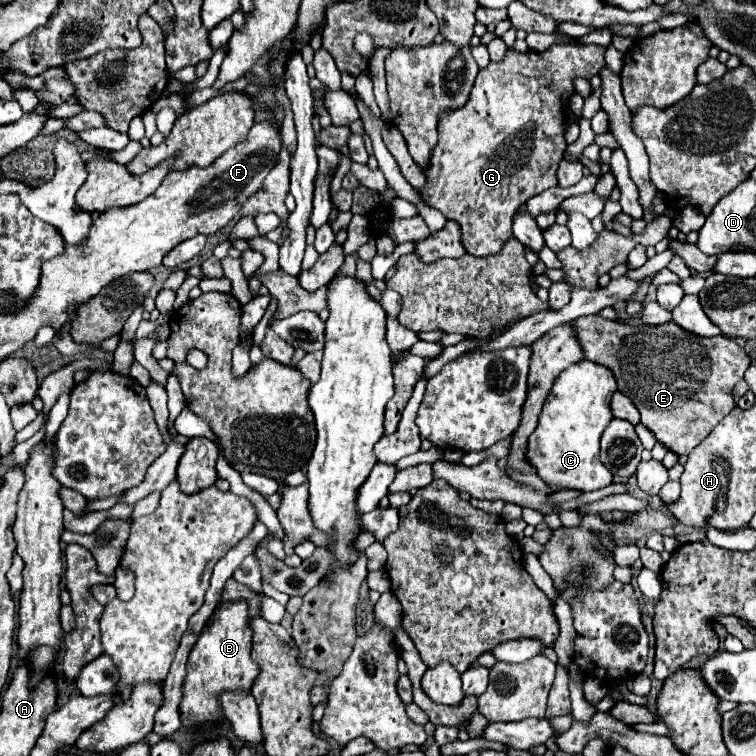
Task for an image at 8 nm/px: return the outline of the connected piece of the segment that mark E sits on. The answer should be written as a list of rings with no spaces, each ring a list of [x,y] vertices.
[[[582,316],[572,324],[584,358],[608,366],[656,440],[678,456],[690,454],[712,428],[736,406],[732,388],[750,366],[750,356],[728,336],[702,338],[668,322],[660,326]]]

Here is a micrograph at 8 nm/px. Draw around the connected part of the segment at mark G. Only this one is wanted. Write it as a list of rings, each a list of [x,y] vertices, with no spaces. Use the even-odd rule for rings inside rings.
[[[552,44],[546,52],[508,50],[500,62],[490,62],[486,68],[480,68],[470,100],[460,110],[450,112],[450,116],[442,116],[438,124],[440,140],[432,152],[430,172],[426,172],[428,184],[420,194],[449,221],[438,234],[430,234],[424,242],[418,242],[416,254],[422,262],[460,258],[466,252],[474,256],[490,256],[512,238],[512,216],[526,204],[526,200],[530,200],[530,196],[558,184],[556,172],[568,146],[564,138],[564,120],[570,104],[568,100],[576,92],[574,80],[590,80],[596,76],[606,66],[604,54],[606,46],[598,44]],[[470,126],[478,126],[478,132],[468,134],[468,130],[472,130]]]

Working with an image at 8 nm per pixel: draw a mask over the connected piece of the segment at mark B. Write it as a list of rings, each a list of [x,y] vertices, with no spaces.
[[[234,600],[220,604],[188,656],[188,676],[184,680],[184,696],[180,704],[182,724],[212,724],[222,718],[222,708],[218,708],[220,692],[252,686],[258,676],[258,666],[250,660],[250,642],[248,602]]]

